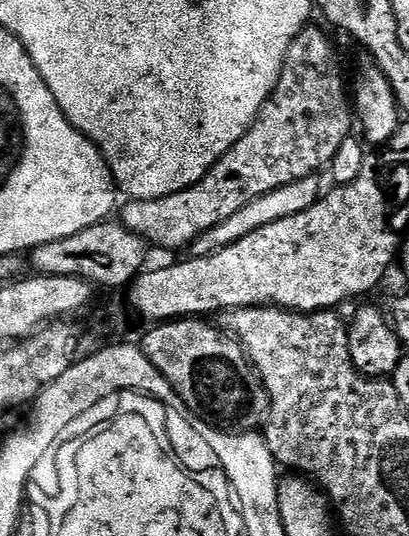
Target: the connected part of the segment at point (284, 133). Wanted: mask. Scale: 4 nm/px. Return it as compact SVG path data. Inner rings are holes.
M304 27L300 31L300 35L296 35L296 39L292 43L292 47L286 56L284 67L278 75L276 87L272 91L272 95L268 95L268 99L260 107L258 117L250 124L250 130L248 130L235 145L231 145L228 152L204 175L204 179L202 181L197 181L195 185L188 187L184 191L173 193L172 195L161 197L160 199L152 199L151 201L127 200L125 202L127 205L124 206L125 204L123 204L121 206L121 209L123 208L122 217L120 216L121 224L125 225L127 229L132 230L134 233L141 235L143 238L149 239L151 242L154 240L162 249L185 250L197 237L204 235L204 233L212 227L216 227L216 223L224 223L224 219L229 219L231 215L236 215L236 211L240 211L240 207L248 207L248 203L252 203L252 199L268 195L280 187L290 185L294 181L299 181L305 177L313 177L321 174L321 169L323 172L323 170L329 166L330 160L336 155L336 151L340 151L340 143L344 143L344 139L351 136L352 129L350 129L350 124L352 126L355 124L356 117L352 112L352 97L348 92L348 77L346 81L346 73L342 70L342 57L338 54L337 47L330 42L330 37L325 33L325 31L327 32L325 28L322 28L323 30L310 28L311 27Z

